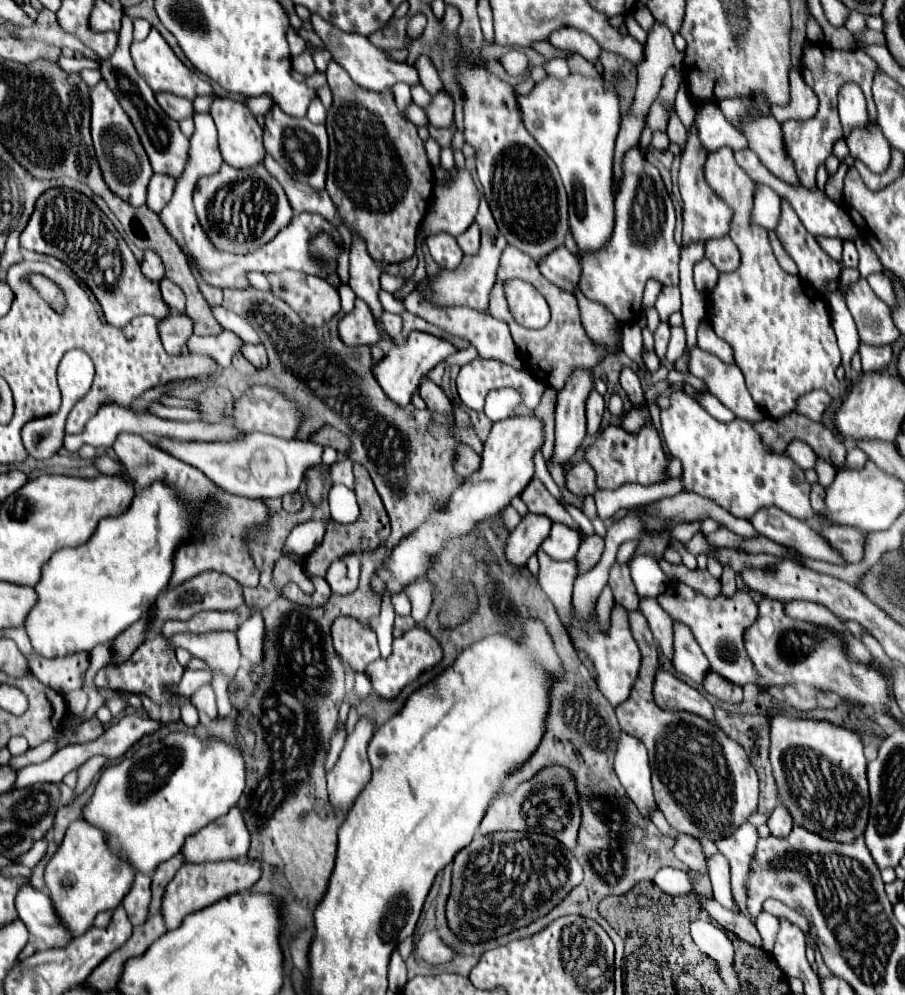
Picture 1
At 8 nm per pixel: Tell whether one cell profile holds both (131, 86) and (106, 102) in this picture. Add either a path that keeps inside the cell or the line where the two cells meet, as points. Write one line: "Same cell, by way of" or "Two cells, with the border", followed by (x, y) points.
Two cells, with the border (102, 80), (107, 84), (110, 92), (115, 93), (126, 116), (129, 116), (139, 136), (141, 145), (149, 156), (152, 168)

